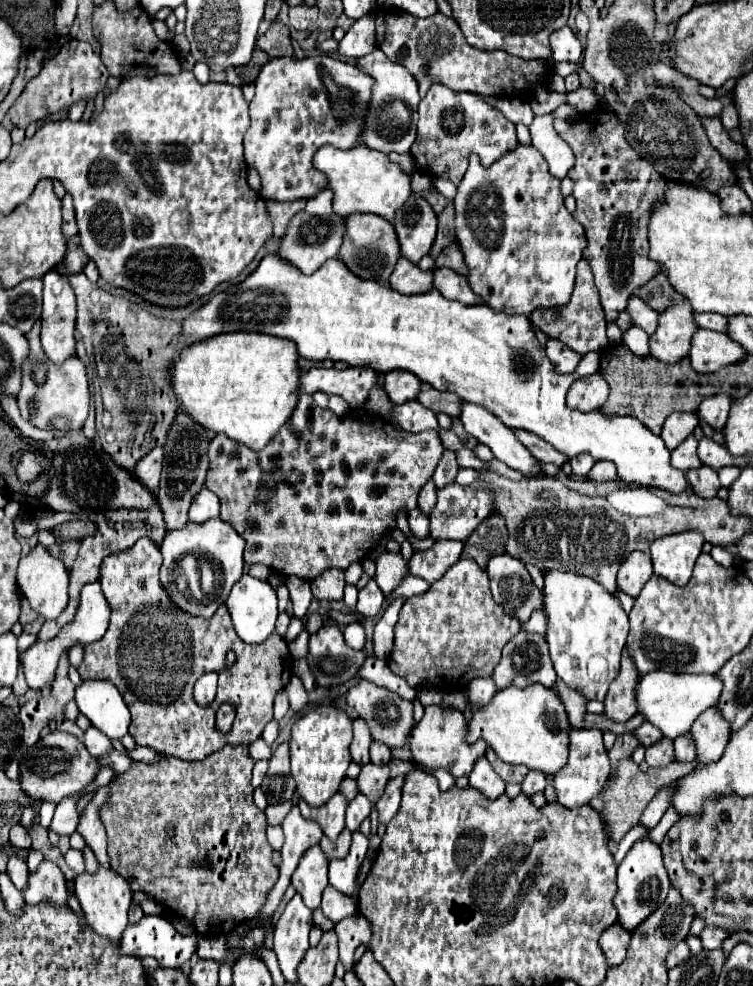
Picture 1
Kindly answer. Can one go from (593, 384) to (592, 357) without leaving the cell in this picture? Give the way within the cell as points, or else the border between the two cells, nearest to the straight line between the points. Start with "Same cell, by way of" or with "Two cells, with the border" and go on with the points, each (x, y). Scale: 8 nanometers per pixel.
Two cells, with the border (599, 372), (592, 373), (588, 377), (576, 379), (570, 387), (568, 402), (570, 407), (581, 408), (585, 412), (592, 411), (595, 408), (602, 408)

